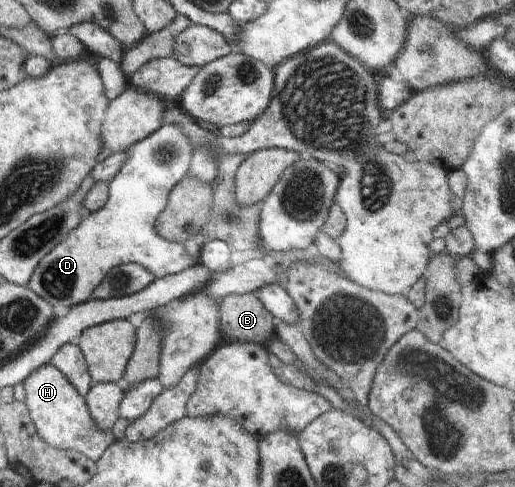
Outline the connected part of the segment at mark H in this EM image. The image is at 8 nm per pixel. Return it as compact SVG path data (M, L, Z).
M52 364L33 371L23 383L26 405L38 435L50 445L63 450L76 450L89 460L97 462L114 442L111 432L104 431L90 415L85 397Z

